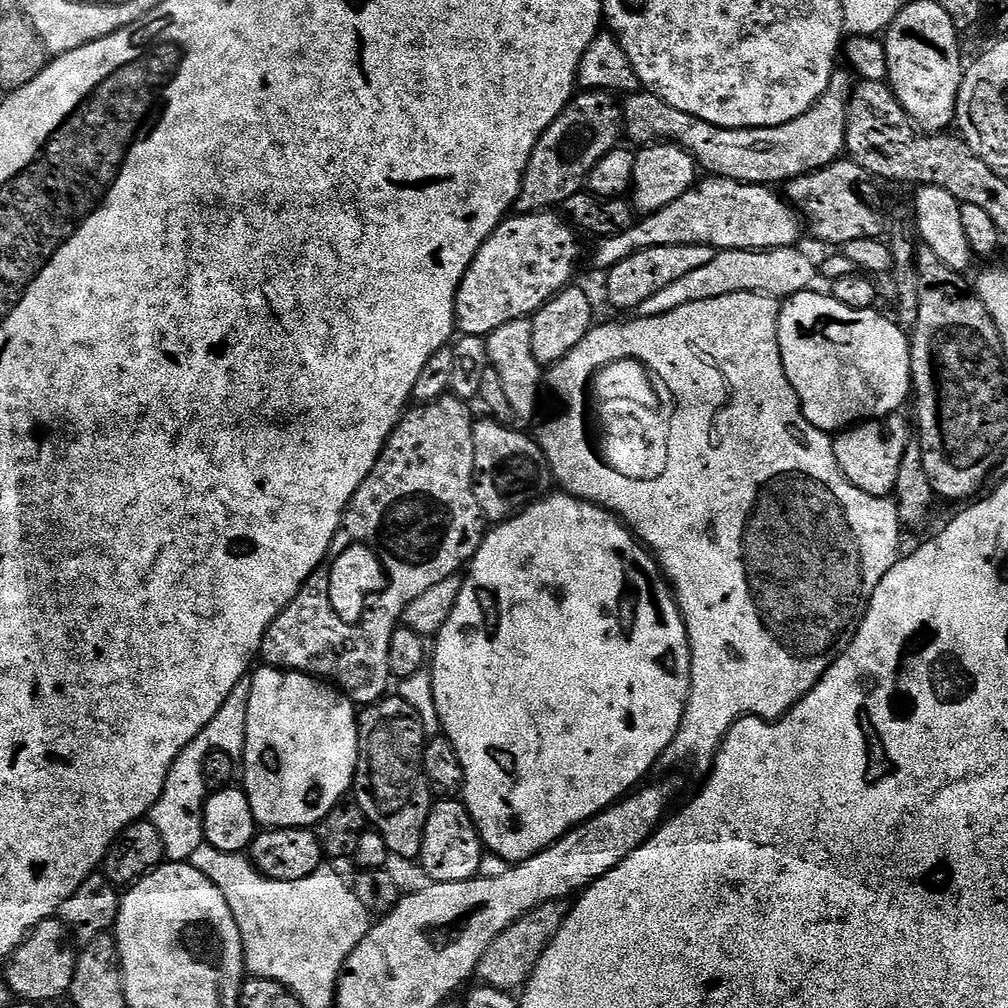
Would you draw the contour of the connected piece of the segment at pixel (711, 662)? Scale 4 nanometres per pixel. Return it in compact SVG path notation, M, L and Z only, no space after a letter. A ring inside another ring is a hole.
M739 292L738 294L726 294L722 298L706 298L706 302L690 302L686 306L678 306L678 310L670 310L670 314L662 314L661 316L640 316L635 318L636 320L628 320L625 324L604 324L601 326L593 327L591 332L586 334L586 338L582 338L582 342L578 342L578 346L574 346L574 350L570 350L570 354L566 354L566 358L562 358L557 364L551 365L549 374L546 376L546 384L552 389L551 395L562 396L568 392L570 386L574 386L572 390L580 388L580 416L576 418L576 422L566 428L562 417L558 414L558 422L553 422L549 419L545 423L545 428L541 430L540 436L538 435L538 443L540 449L544 452L544 457L548 459L548 464L552 467L552 475L555 483L560 484L565 493L569 496L576 496L580 500L585 500L591 504L597 504L600 508L606 508L610 512L615 512L625 524L631 528L632 533L635 534L637 540L641 544L647 546L652 555L655 556L657 563L660 565L660 571L664 573L674 595L676 598L676 605L680 607L680 613L684 619L684 625L688 631L688 645L692 651L692 685L688 691L688 705L684 711L684 717L680 723L680 729L678 734L674 738L674 742L669 746L667 755L677 756L680 760L692 759L692 764L697 768L701 774L707 773L712 767L712 761L716 758L716 751L720 748L720 743L724 741L725 736L734 725L736 721L742 719L744 716L757 716L760 720L767 720L769 722L773 720L779 720L780 717L786 715L790 709L796 705L803 696L810 691L818 681L824 677L826 670L830 670L830 666L835 662L839 656L847 650L850 646L850 642L855 638L856 631L860 629L860 622L864 619L866 613L868 613L868 603L872 601L872 595L874 590L878 590L878 582L882 582L882 578L886 578L886 574L896 564L900 552L900 532L902 533L902 525L900 523L900 515L898 514L898 506L895 499L887 496L871 496L866 494L862 490L858 490L858 486L854 486L848 481L842 474L842 470L838 466L838 458L834 454L834 440L829 433L818 430L814 426L810 426L810 422L804 416L804 407L800 404L798 394L794 390L794 386L790 386L790 382L786 378L786 370L782 366L782 354L780 353L780 347L778 346L778 318L780 317L780 304L775 296L763 296L760 292ZM604 344L616 344L616 348L620 348L616 354L612 356L604 356L602 350L596 354L596 348L602 348ZM584 348L594 348L592 354L586 354L590 356L592 362L602 362L600 366L596 366L588 376L584 376L582 380L576 378L576 368L582 370L582 350Z

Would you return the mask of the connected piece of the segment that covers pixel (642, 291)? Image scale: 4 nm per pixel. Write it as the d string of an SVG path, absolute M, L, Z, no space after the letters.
M658 246L654 250L642 250L618 262L618 266L607 269L608 300L616 308L639 309L650 294L658 294L662 286L670 286L670 282L678 282L678 278L690 274L690 270L708 265L716 253L717 249L710 246Z

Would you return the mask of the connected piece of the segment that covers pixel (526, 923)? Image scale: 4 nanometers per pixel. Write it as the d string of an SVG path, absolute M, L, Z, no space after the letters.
M564 902L543 904L515 920L505 932L494 938L494 942L490 942L482 962L476 967L476 976L484 979L481 981L487 987L501 988L504 992L515 993L523 989L536 971L542 954L548 949L552 939L560 933L560 927L564 925L569 911L569 905Z

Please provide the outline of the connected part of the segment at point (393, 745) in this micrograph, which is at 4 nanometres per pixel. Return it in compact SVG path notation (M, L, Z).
M389 694L359 713L356 778L350 784L354 802L375 832L382 834L389 853L404 860L419 857L426 818L430 818L434 803L424 773L425 743L418 710L398 694Z

